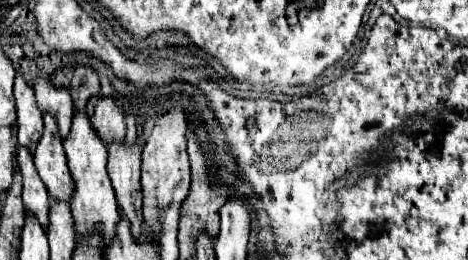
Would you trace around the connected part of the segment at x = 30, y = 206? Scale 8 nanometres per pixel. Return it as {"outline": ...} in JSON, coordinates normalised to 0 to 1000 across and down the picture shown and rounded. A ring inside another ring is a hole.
{"outline":[[[41,569],[36,592],[36,631],[49,677],[49,785],[53,785],[53,815],[75,831],[79,854],[92,869],[92,885],[100,892],[105,869],[105,746],[92,723],[92,700],[83,692],[83,669],[71,638],[71,600],[62,592],[58,569]]]}

